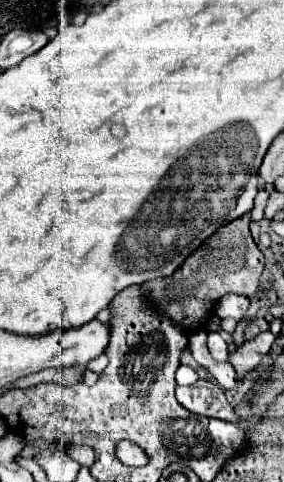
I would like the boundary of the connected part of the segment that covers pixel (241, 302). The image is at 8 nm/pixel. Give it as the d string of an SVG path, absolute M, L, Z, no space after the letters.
M229 294L223 298L217 306L217 316L219 318L235 318L241 320L249 308L249 298L239 296L239 294Z

